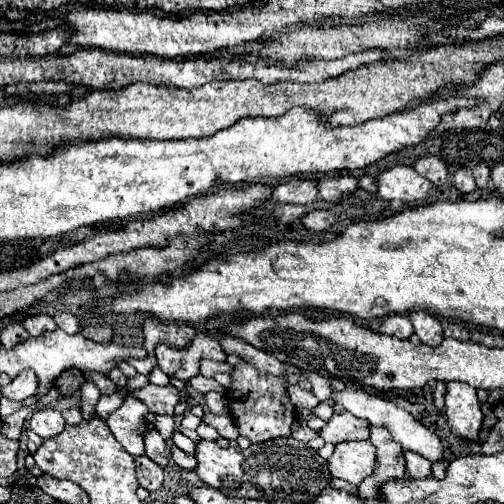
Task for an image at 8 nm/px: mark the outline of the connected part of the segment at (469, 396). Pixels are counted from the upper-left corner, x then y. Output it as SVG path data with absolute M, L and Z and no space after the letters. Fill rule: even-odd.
M448 382L444 396L444 420L452 436L474 444L478 442L478 432L482 428L480 402L476 390L464 382Z

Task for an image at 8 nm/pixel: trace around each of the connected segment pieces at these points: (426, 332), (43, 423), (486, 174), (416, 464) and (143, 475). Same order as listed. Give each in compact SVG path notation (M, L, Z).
M420 310L420 312L412 312L410 320L414 324L414 330L418 334L418 338L422 340L422 344L426 346L440 346L444 334L442 334L442 324L436 316Z
M38 410L28 422L28 428L36 432L40 438L54 438L64 430L64 418L56 410Z
M478 164L473 170L473 176L476 178L476 184L480 186L480 188L486 188L486 184L488 184L488 180L490 180L490 168L486 164Z
M406 450L404 452L404 458L406 458L406 470L408 470L408 474L412 478L424 478L424 476L430 476L432 474L430 472L430 466L432 464L424 456L420 456L418 452Z
M148 456L136 458L136 464L138 464L138 484L150 492L158 490L164 482L164 470Z

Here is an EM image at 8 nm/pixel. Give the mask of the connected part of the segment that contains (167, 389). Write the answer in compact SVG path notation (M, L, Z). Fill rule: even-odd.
M146 384L140 390L132 392L136 398L140 398L152 414L172 414L174 406L178 402L192 402L192 396L186 390L176 390L174 386L154 386Z

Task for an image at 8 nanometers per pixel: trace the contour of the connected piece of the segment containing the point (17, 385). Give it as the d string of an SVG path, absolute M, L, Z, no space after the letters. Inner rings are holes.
M24 370L8 386L2 388L2 396L8 398L8 400L22 402L22 400L26 400L28 396L32 396L36 392L36 386L38 386L36 374L32 370Z

